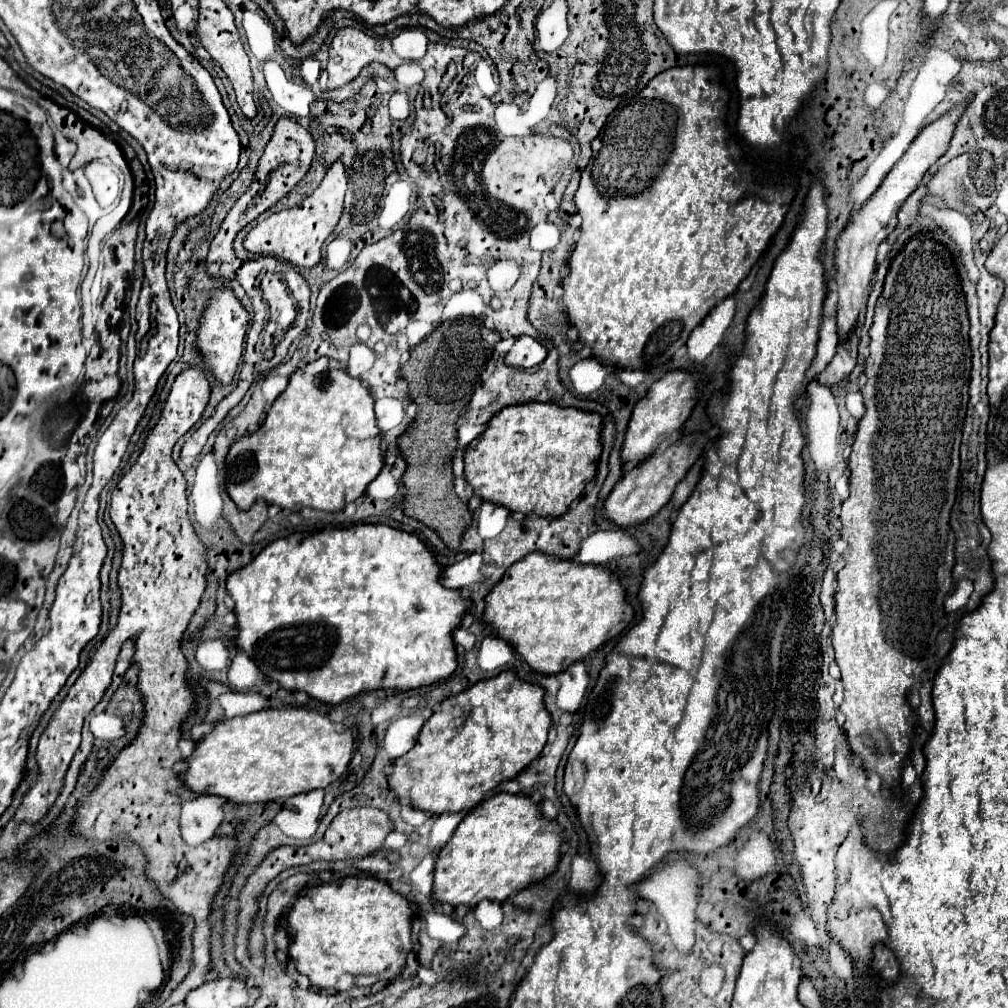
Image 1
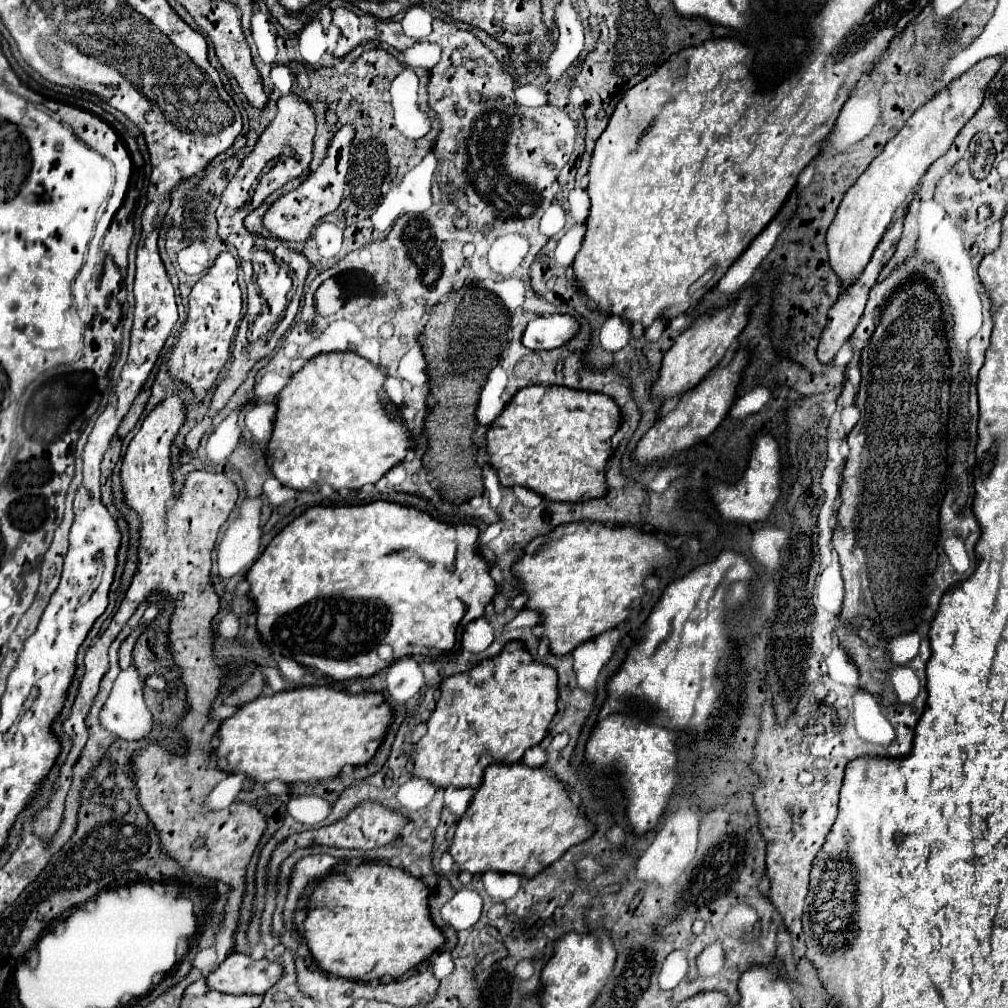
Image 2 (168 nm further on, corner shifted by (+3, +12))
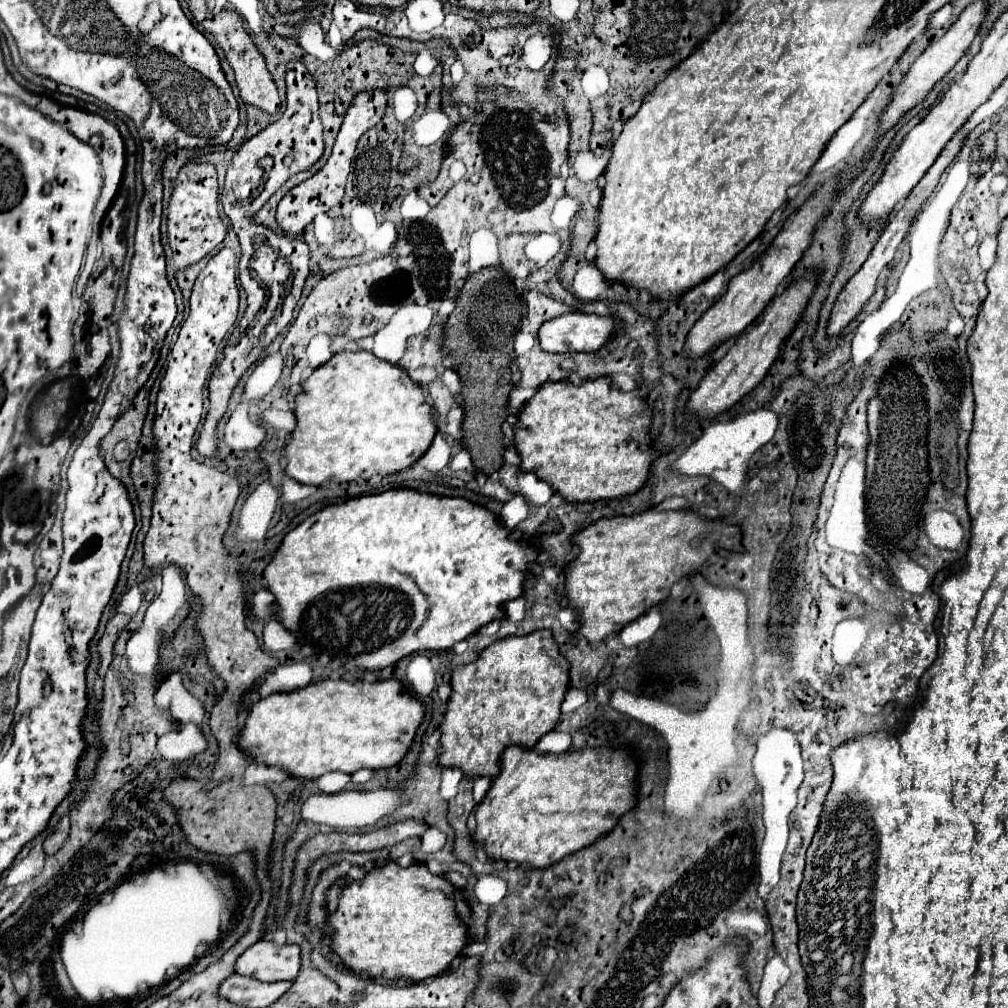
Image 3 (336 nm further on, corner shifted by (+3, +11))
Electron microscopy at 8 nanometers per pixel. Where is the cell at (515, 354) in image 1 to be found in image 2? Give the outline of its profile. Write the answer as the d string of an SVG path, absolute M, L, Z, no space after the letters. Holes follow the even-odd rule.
M566 313L536 317L528 323L522 343L532 351L550 351L568 343L580 331L580 323Z

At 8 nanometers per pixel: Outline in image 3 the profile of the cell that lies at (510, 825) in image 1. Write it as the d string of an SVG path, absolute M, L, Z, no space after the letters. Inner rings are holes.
M506 748L500 758L500 774L492 780L484 800L476 806L476 828L472 832L472 844L482 846L488 858L518 862L530 868L548 868L564 856L590 846L598 836L610 832L618 818L636 804L636 764L624 750L588 748L582 752L564 754L536 754L524 748Z

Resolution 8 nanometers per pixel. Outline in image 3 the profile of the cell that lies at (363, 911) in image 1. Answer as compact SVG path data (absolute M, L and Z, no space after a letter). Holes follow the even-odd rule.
M388 862L382 868L374 868L362 880L352 880L340 892L336 912L328 916L328 924L334 930L330 936L330 948L350 970L368 972L372 978L418 982L426 976L438 976L438 972L444 972L468 944L466 926L460 922L454 910L452 888L454 886L446 878L430 874L424 864L402 868L396 862Z

